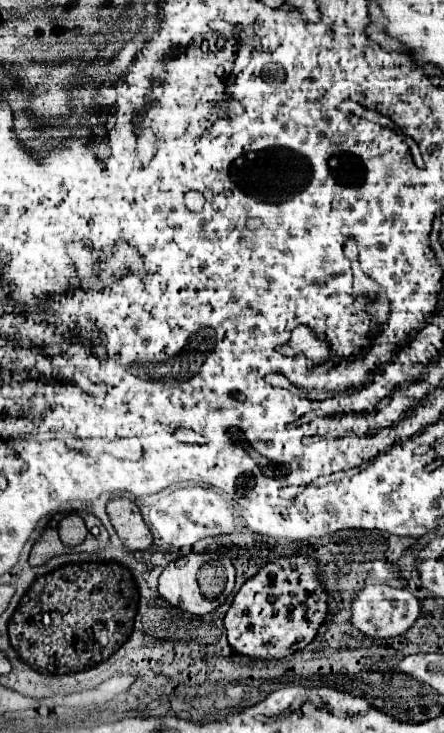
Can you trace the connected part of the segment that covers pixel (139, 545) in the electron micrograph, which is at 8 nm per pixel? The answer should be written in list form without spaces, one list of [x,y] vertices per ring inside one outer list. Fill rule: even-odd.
[[[113,499],[107,503],[107,515],[111,519],[111,525],[115,527],[119,539],[123,545],[131,551],[145,551],[151,543],[151,531],[145,527],[143,517],[139,513],[139,507],[127,499]]]

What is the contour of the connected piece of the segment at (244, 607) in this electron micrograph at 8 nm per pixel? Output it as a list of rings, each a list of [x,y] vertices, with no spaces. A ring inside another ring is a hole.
[[[289,555],[265,565],[235,595],[225,629],[231,649],[249,659],[283,659],[303,649],[317,635],[327,613],[327,595],[317,579],[317,565],[305,555]]]

